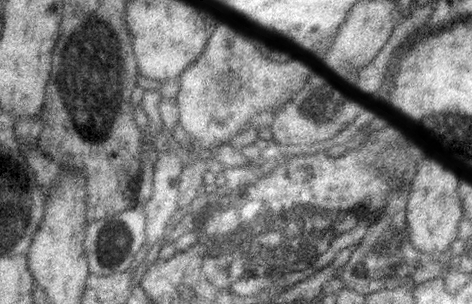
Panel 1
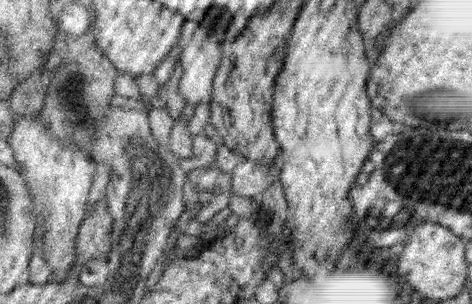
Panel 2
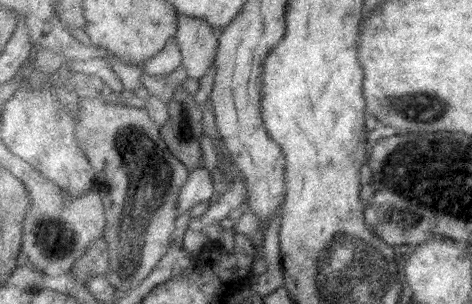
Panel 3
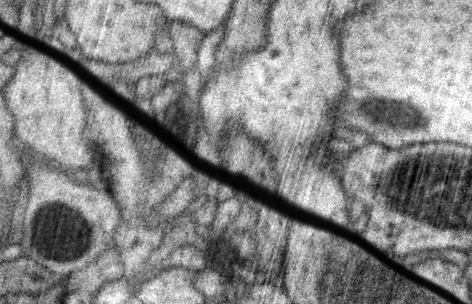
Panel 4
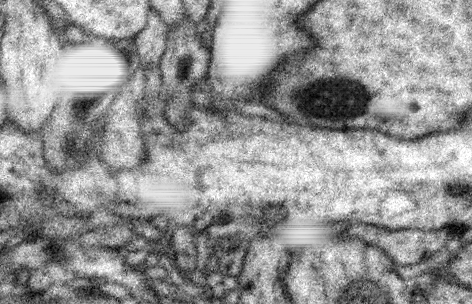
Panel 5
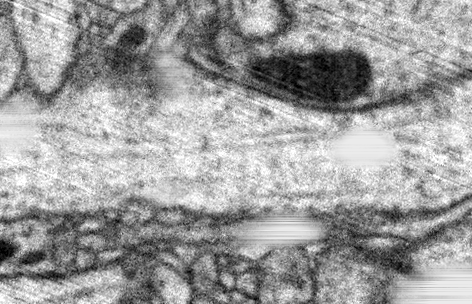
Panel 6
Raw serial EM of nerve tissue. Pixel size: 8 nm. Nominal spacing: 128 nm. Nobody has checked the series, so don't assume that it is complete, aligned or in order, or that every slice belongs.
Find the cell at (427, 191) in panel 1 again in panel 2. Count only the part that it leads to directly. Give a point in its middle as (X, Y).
(432, 263)

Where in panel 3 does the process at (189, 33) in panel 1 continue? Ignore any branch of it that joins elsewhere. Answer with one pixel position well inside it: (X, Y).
(126, 19)

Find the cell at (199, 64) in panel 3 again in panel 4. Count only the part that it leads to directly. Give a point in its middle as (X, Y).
(187, 39)

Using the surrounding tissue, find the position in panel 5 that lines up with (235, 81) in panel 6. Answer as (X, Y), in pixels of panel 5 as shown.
(222, 100)

